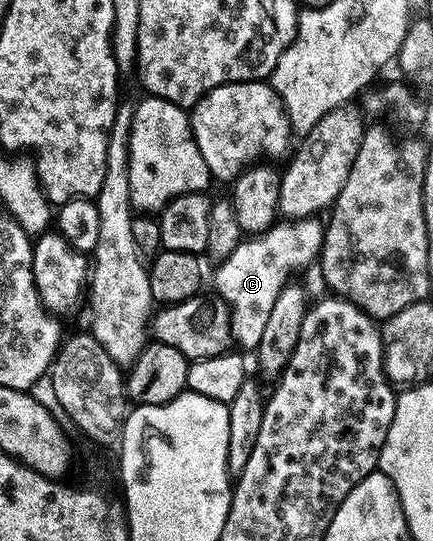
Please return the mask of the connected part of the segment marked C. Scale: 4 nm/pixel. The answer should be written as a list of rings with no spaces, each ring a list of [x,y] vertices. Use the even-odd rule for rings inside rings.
[[[316,219],[280,221],[265,233],[241,240],[236,249],[217,264],[214,287],[229,311],[231,340],[241,350],[254,351],[269,320],[276,298],[286,284],[289,275],[305,270],[319,258],[325,228]]]

